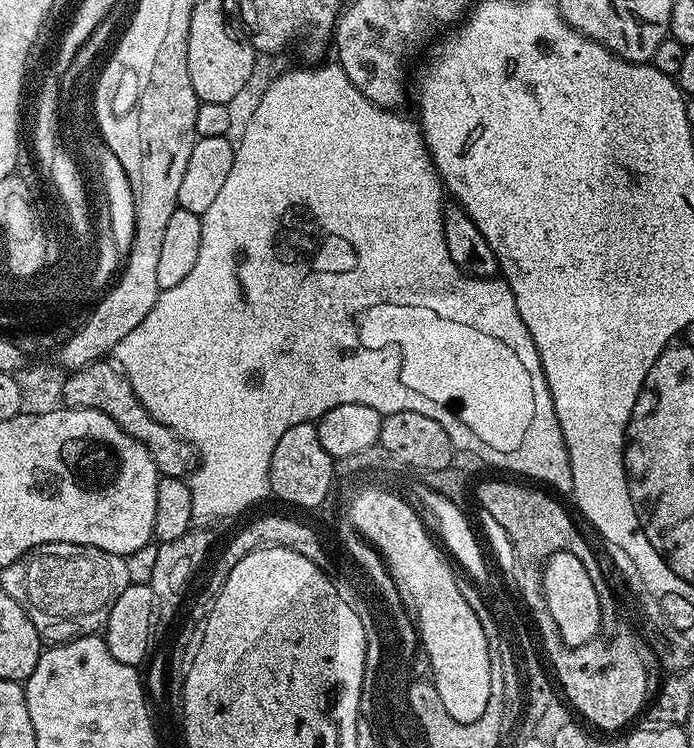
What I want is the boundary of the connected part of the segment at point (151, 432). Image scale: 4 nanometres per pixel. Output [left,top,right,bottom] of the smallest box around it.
[62,362,198,478]

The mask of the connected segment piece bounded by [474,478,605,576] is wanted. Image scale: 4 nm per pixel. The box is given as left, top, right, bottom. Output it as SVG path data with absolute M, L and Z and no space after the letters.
M515 479L484 480L475 485L474 500L484 507L484 512L508 535L511 552L518 554L549 554L553 552L572 553L589 574L600 576L605 572L604 566L594 556L589 542L574 524L567 510L543 489L530 488L515 484Z

